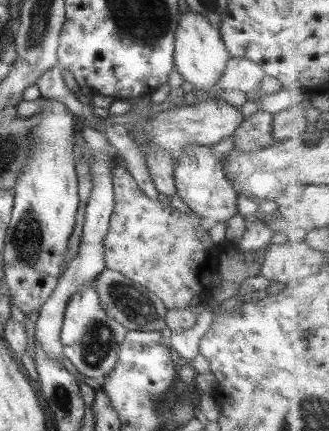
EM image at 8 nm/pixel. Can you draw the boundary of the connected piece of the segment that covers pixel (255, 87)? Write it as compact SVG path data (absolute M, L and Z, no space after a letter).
M229 58L217 86L222 91L236 90L252 97L265 92L264 80L261 67L254 62L244 58Z

